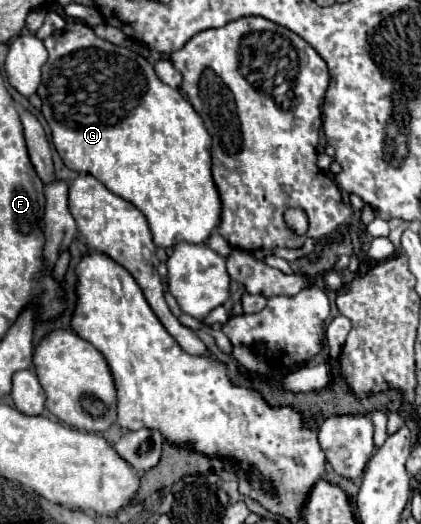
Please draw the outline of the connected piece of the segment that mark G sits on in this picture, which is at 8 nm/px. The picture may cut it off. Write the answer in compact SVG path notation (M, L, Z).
M78 24L76 30L64 30L64 32L54 32L50 38L44 40L46 48L48 48L48 60L42 66L42 84L40 84L40 98L42 98L42 114L46 118L46 122L50 124L52 130L52 142L60 154L60 158L64 160L64 164L70 170L76 170L80 174L92 174L96 180L100 180L110 192L114 192L116 196L132 202L148 220L152 236L154 236L154 244L162 246L162 248L174 248L178 242L194 242L194 244L204 244L210 234L218 228L220 220L222 220L222 200L220 200L220 192L212 180L212 162L210 162L210 134L204 128L202 118L196 114L196 110L192 108L192 104L188 100L184 100L184 96L176 90L166 86L154 72L154 66L142 58L140 54L132 52L130 48L122 48L116 44L110 44L106 40L100 40L86 24Z

